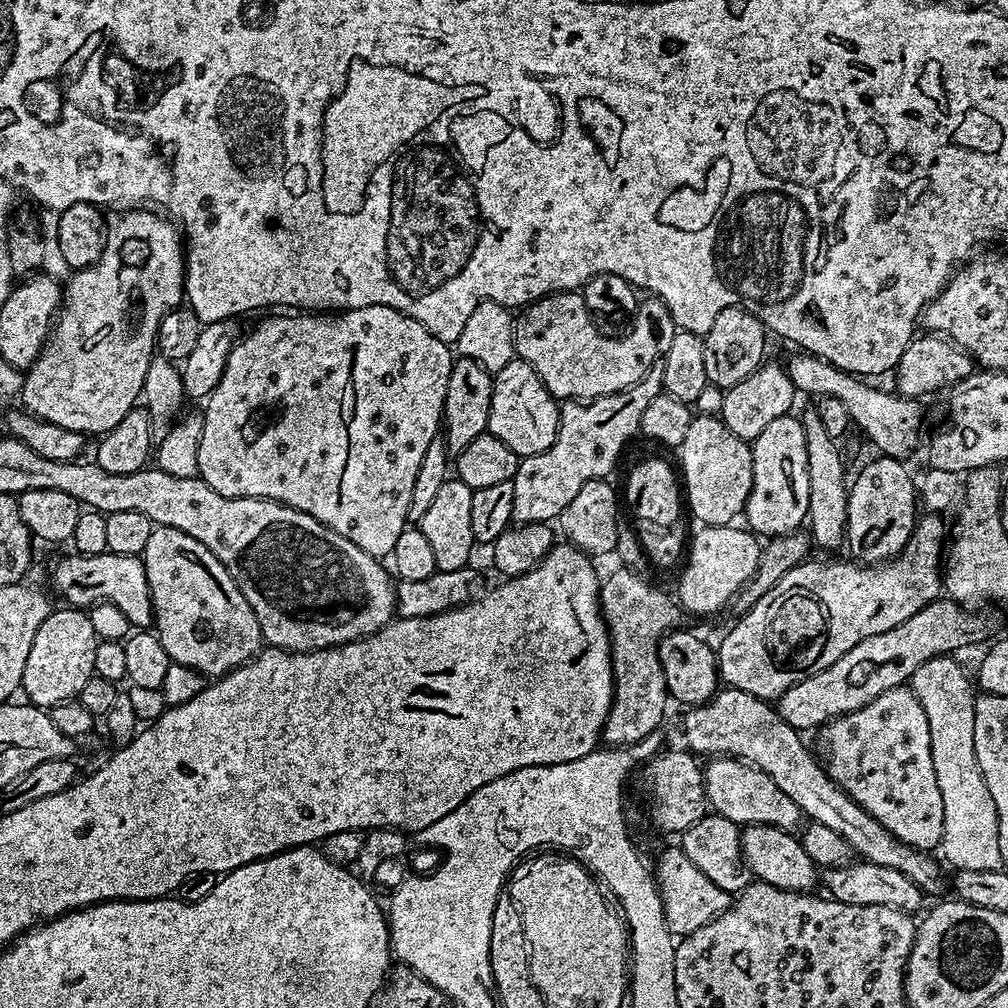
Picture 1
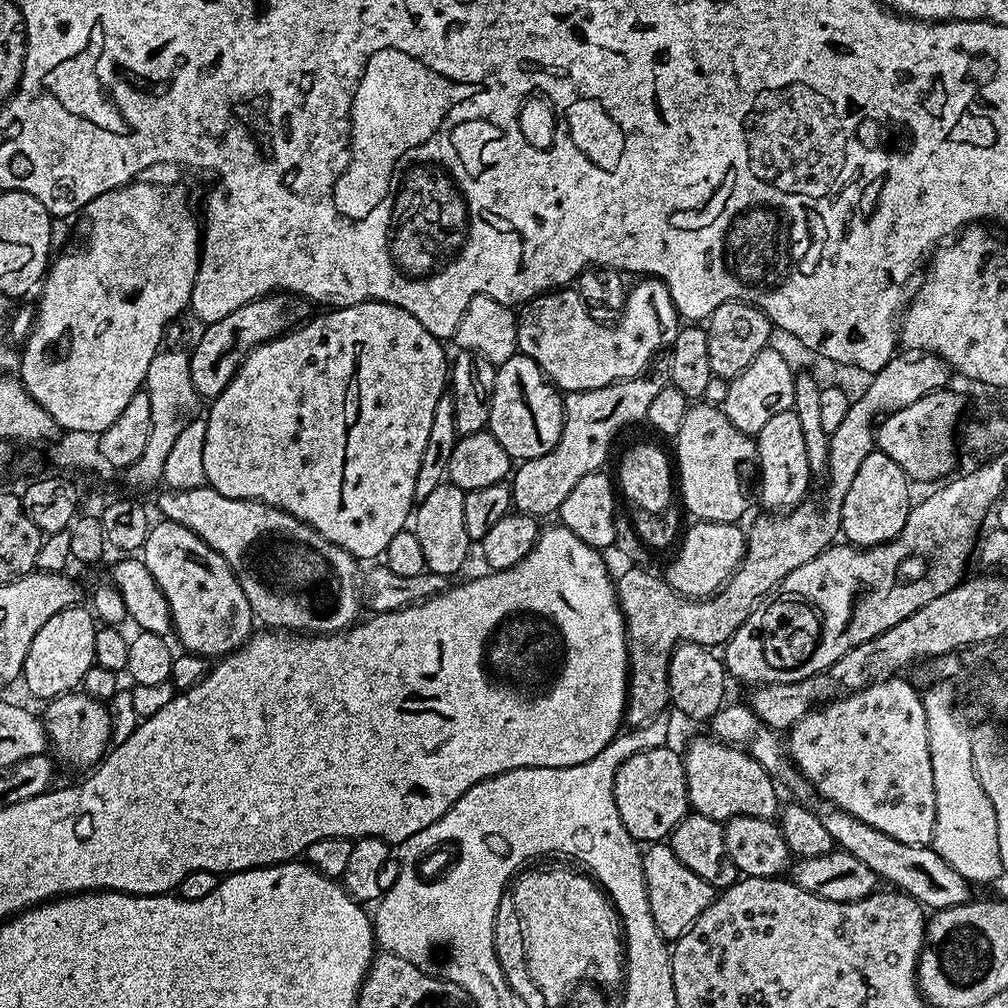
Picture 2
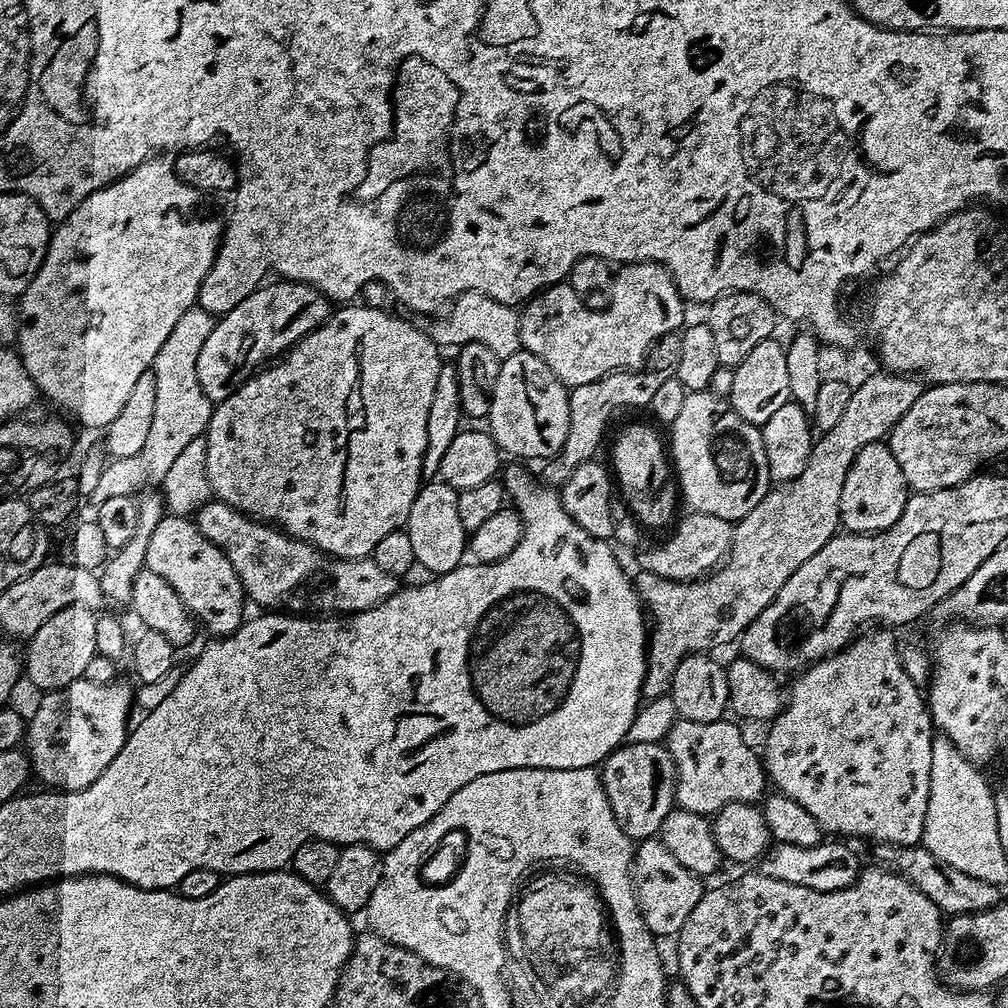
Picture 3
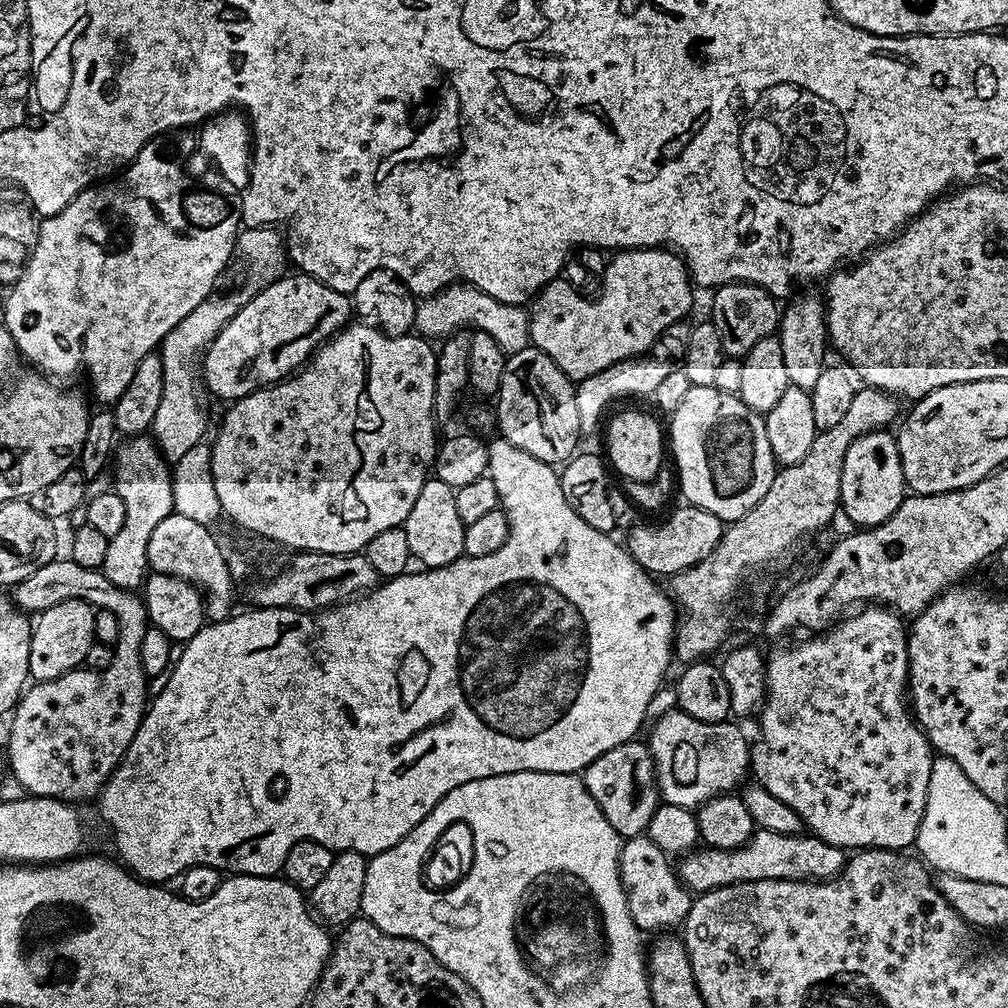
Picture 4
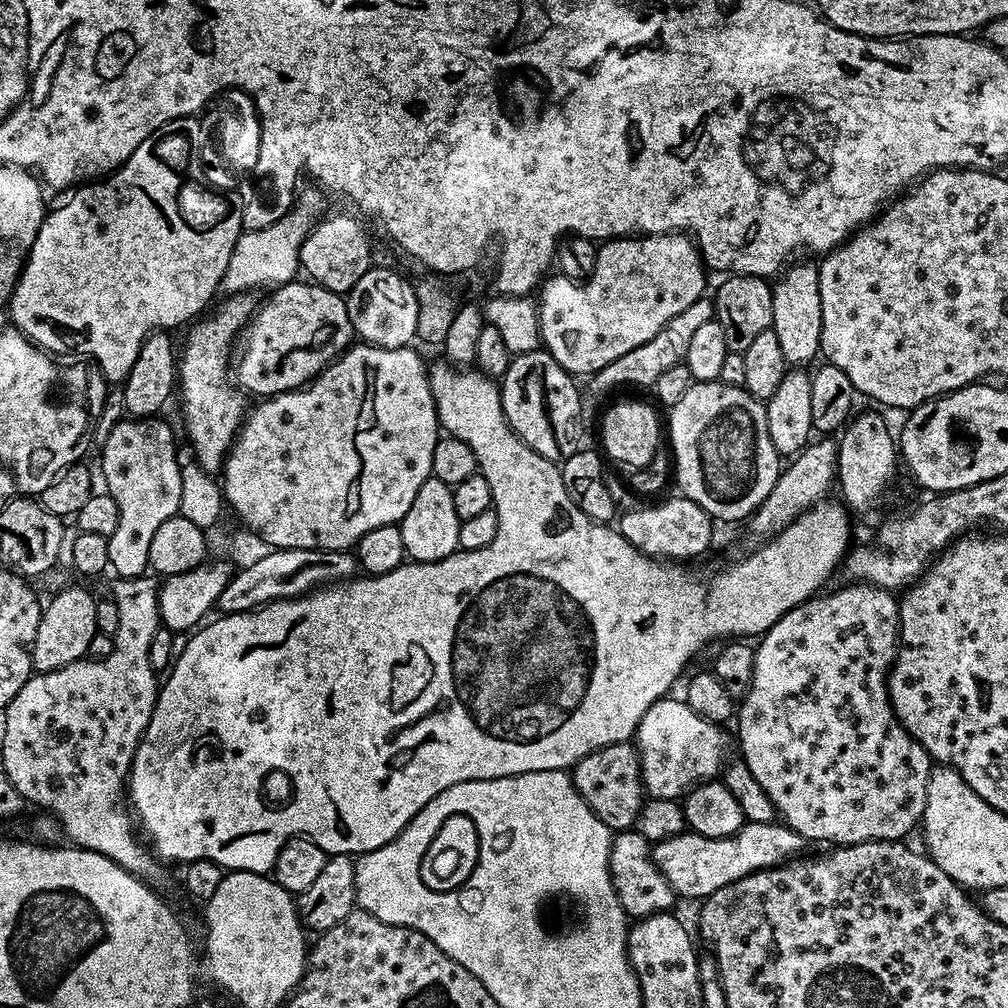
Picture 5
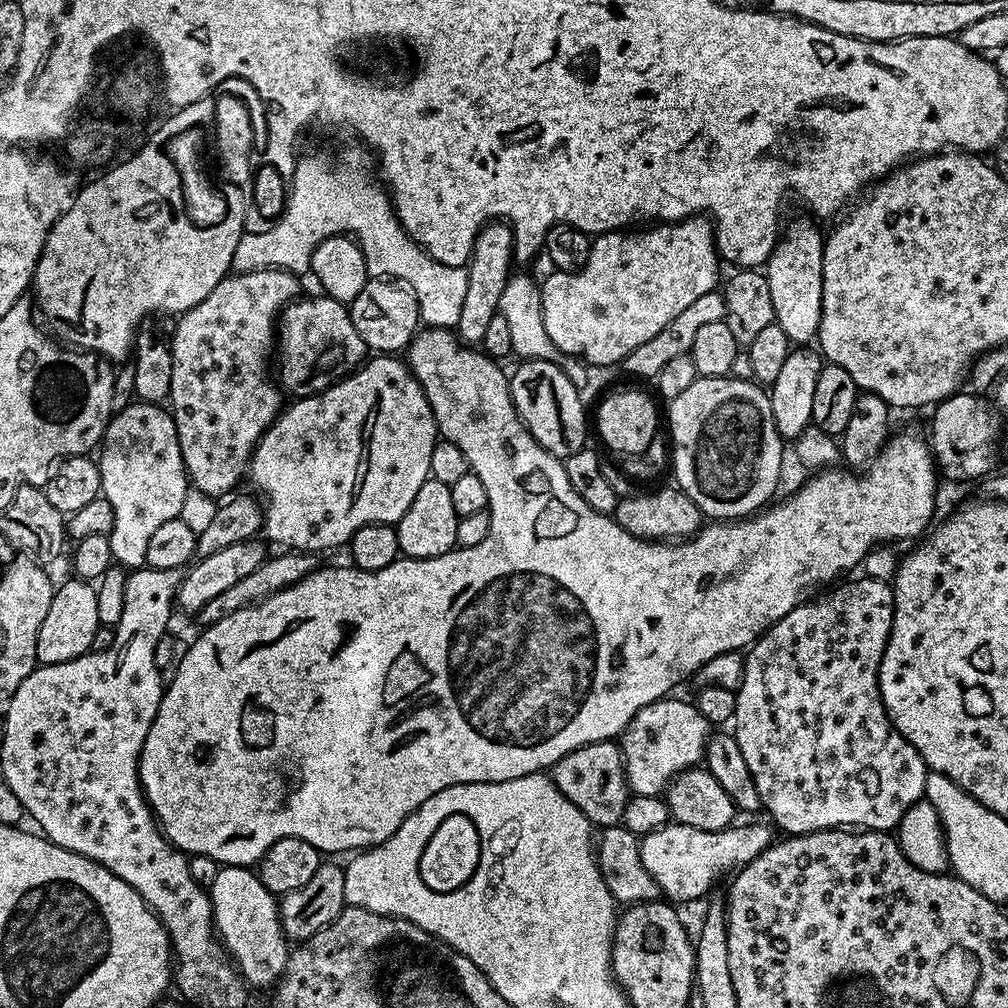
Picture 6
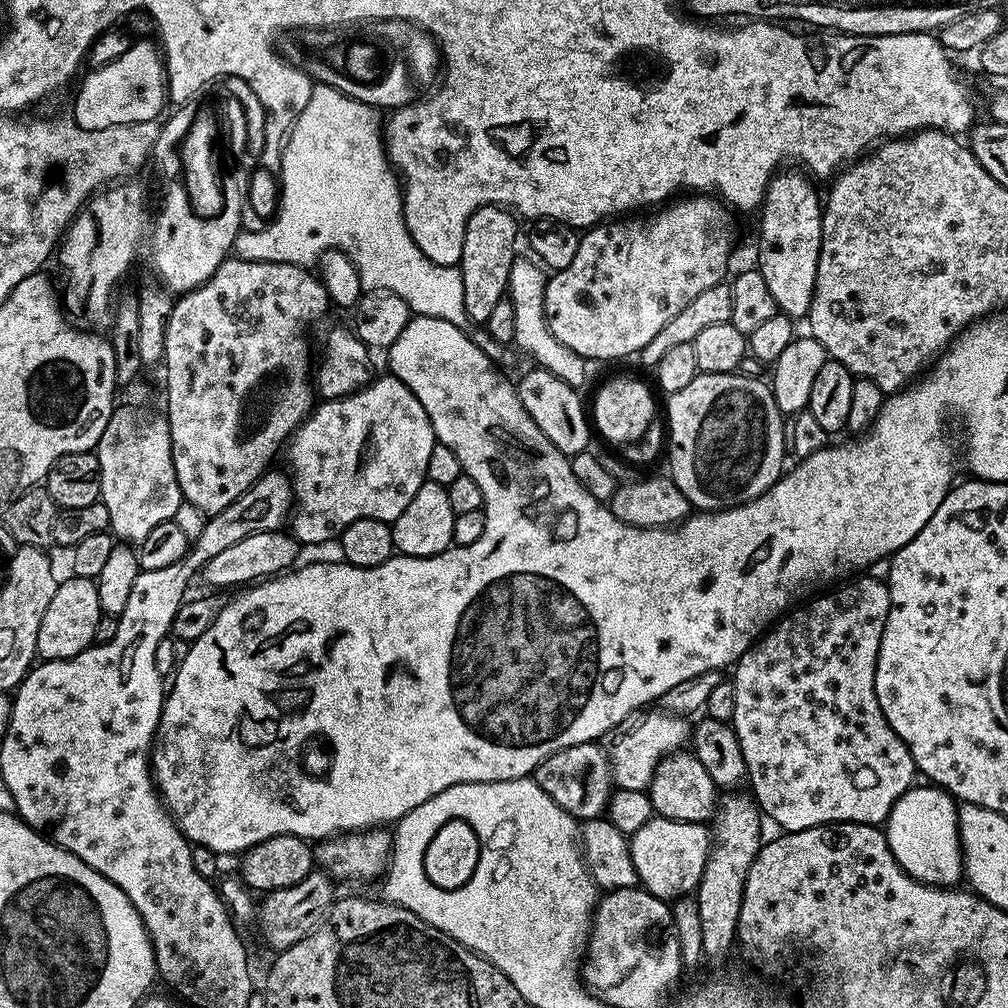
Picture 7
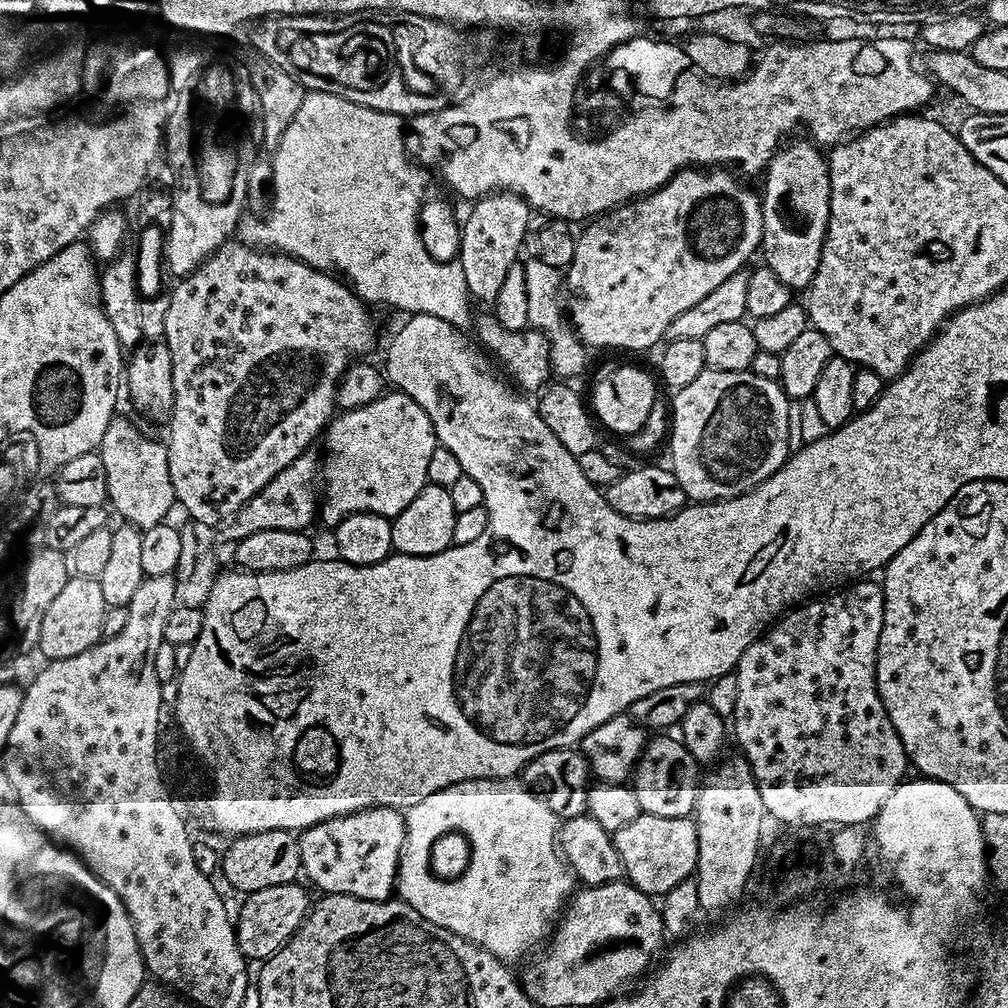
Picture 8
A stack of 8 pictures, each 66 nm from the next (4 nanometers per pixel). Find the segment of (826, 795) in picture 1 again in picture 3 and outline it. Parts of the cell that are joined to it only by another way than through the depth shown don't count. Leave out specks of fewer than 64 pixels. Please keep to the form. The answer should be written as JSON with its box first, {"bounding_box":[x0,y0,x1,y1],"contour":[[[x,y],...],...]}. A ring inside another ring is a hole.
{"bounding_box":[875,844,1002,917],"contour":[[[896,844],[875,845],[876,856],[881,865],[887,866],[907,878],[934,906],[940,908],[941,913],[949,917],[970,914],[971,912],[981,912],[990,910],[994,905],[999,904],[1002,899],[1001,889],[990,882],[982,882],[982,878],[974,878],[971,874],[962,874],[962,870],[954,870],[954,866],[946,866],[930,850],[923,846],[913,846],[911,848],[899,848]]]}

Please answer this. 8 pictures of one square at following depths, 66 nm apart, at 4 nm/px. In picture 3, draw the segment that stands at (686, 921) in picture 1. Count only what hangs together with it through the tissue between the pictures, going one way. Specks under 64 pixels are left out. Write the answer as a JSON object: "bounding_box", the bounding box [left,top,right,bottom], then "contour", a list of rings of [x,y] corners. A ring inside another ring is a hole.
{"bounding_box":[631,838,706,938],"contour":[[[659,838],[641,840],[635,845],[631,873],[638,910],[652,935],[657,938],[679,937],[686,918],[690,918],[694,906],[698,906],[704,897],[706,888],[700,885],[703,884],[701,877],[686,870],[686,866],[682,866],[682,862],[678,862],[678,858],[674,858],[674,854],[662,846]]]}

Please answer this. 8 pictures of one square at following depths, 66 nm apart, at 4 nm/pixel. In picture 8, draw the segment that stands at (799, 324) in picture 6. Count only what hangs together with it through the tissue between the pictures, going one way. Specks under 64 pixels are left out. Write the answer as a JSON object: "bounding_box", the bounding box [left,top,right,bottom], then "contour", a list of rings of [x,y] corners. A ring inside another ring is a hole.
{"bounding_box":[759,139,830,290],"contour":[[[789,139],[787,143],[776,149],[776,153],[772,155],[762,176],[764,192],[762,191],[760,196],[762,238],[759,251],[762,256],[764,252],[763,263],[770,270],[774,270],[774,274],[782,280],[785,286],[793,290],[799,290],[799,288],[804,290],[807,289],[818,270],[818,262],[824,245],[824,234],[830,214],[830,178],[825,153],[811,139],[796,139]]]}

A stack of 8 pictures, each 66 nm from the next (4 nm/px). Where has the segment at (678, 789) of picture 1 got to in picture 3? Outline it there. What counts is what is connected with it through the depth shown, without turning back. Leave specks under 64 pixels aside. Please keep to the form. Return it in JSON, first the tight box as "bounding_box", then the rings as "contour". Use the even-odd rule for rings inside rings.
{"bounding_box":[600,743,676,842],"contour":[[[624,743],[615,749],[600,766],[603,789],[606,790],[607,800],[614,810],[614,818],[621,826],[622,832],[633,841],[639,842],[655,837],[668,814],[675,807],[676,767],[672,755],[663,743]]]}

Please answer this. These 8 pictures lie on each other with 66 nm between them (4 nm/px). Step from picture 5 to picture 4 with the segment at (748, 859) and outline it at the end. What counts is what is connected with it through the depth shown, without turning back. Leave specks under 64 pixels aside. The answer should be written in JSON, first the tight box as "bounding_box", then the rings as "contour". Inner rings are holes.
{"bounding_box":[678,828,845,894],"contour":[[[761,828],[753,831],[751,838],[741,848],[697,847],[679,861],[678,871],[684,885],[693,893],[699,894],[712,888],[751,880],[828,878],[840,872],[845,863],[845,849],[827,844],[814,835],[774,834],[774,830]]]}

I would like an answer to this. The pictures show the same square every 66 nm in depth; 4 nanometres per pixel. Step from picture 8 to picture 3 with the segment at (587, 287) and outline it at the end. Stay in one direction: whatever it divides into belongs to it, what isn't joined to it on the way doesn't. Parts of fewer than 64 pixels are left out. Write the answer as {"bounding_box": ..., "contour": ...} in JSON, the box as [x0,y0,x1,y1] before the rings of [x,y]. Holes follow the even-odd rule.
{"bounding_box":[520,260,685,389],"contour":[[[641,260],[639,264],[623,265],[613,275],[612,300],[601,312],[586,308],[566,282],[549,284],[537,292],[520,312],[520,346],[523,351],[542,358],[542,362],[546,362],[546,366],[550,366],[550,370],[554,370],[554,374],[569,389],[586,386],[586,382],[594,382],[612,372],[639,369],[651,353],[653,344],[685,323],[684,307],[685,301],[672,281],[671,272],[662,264]]]}

